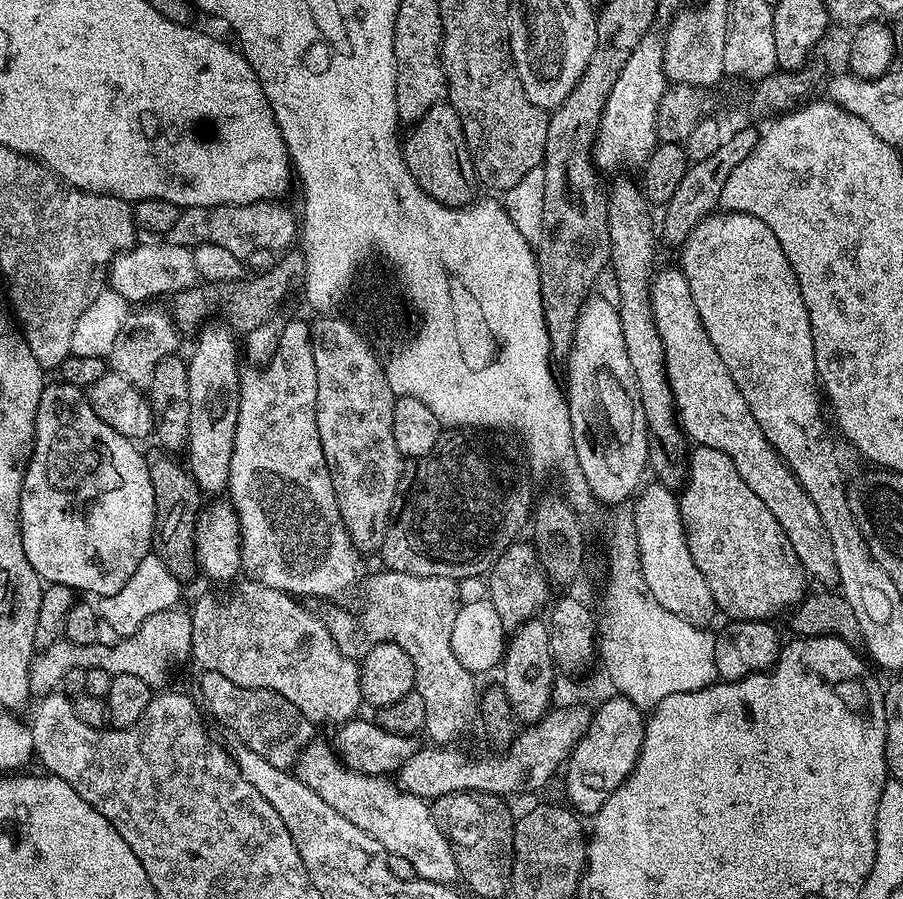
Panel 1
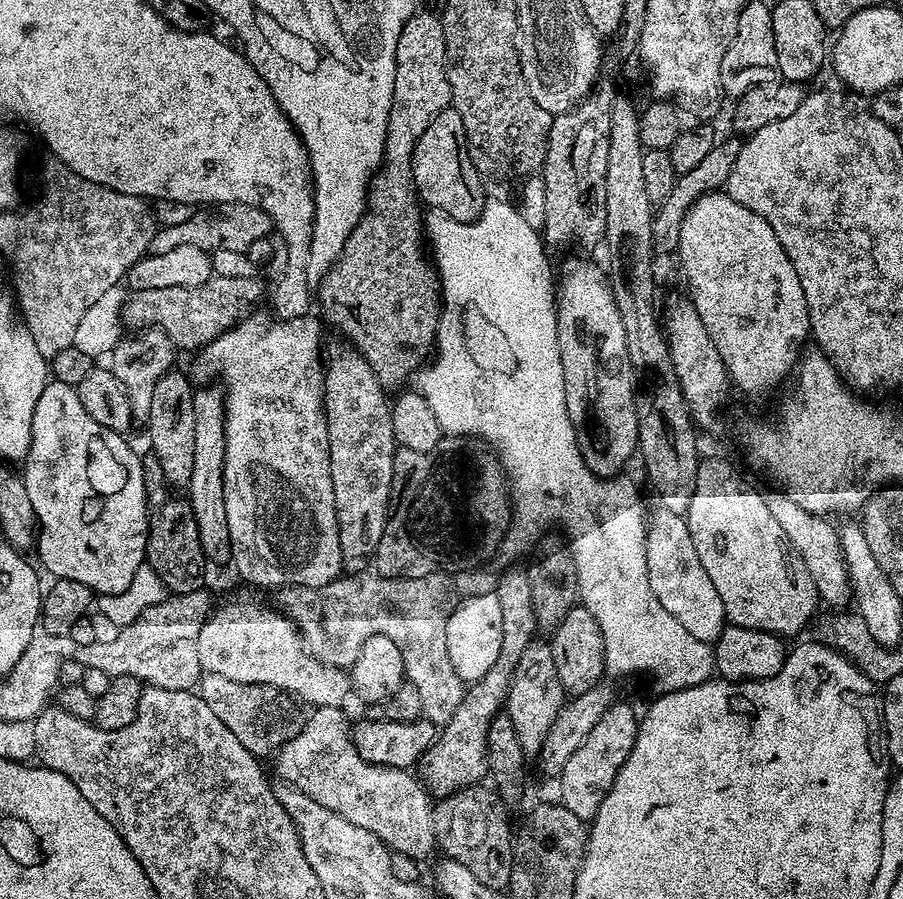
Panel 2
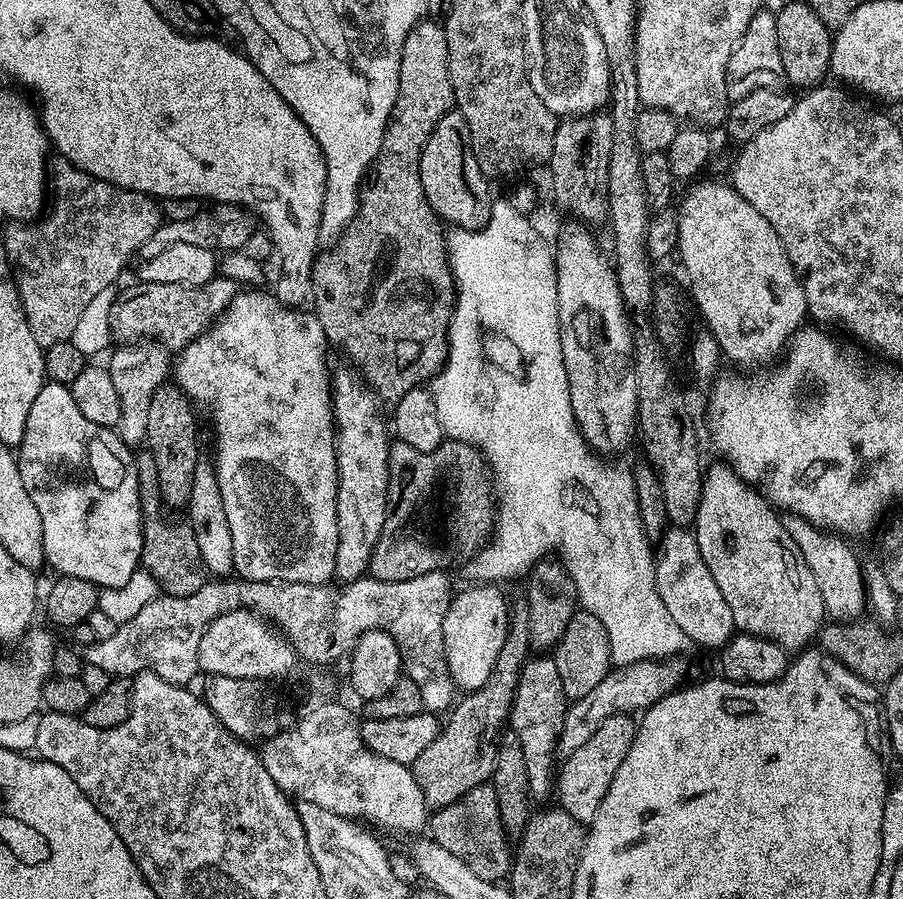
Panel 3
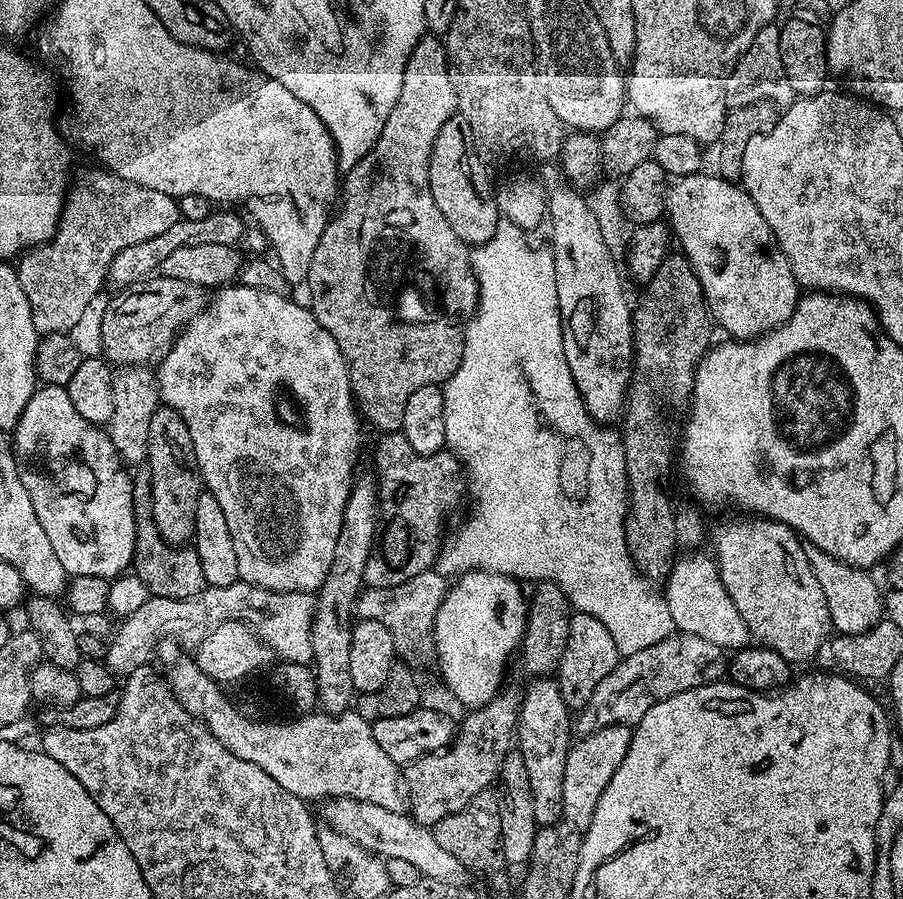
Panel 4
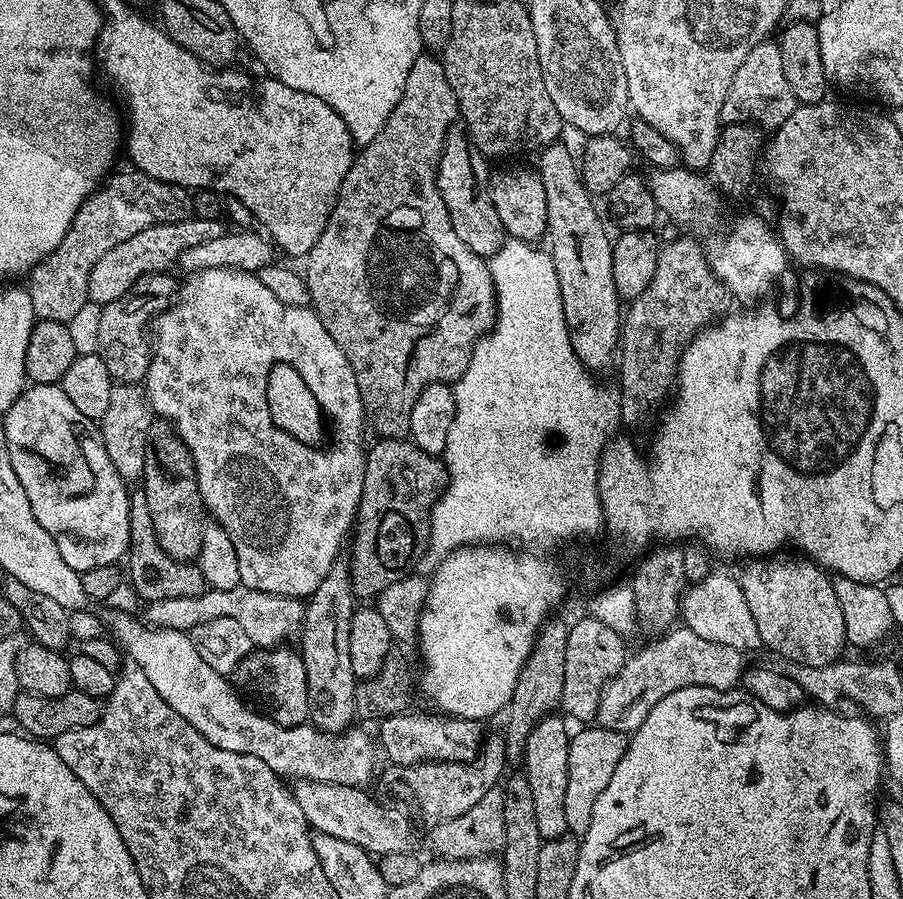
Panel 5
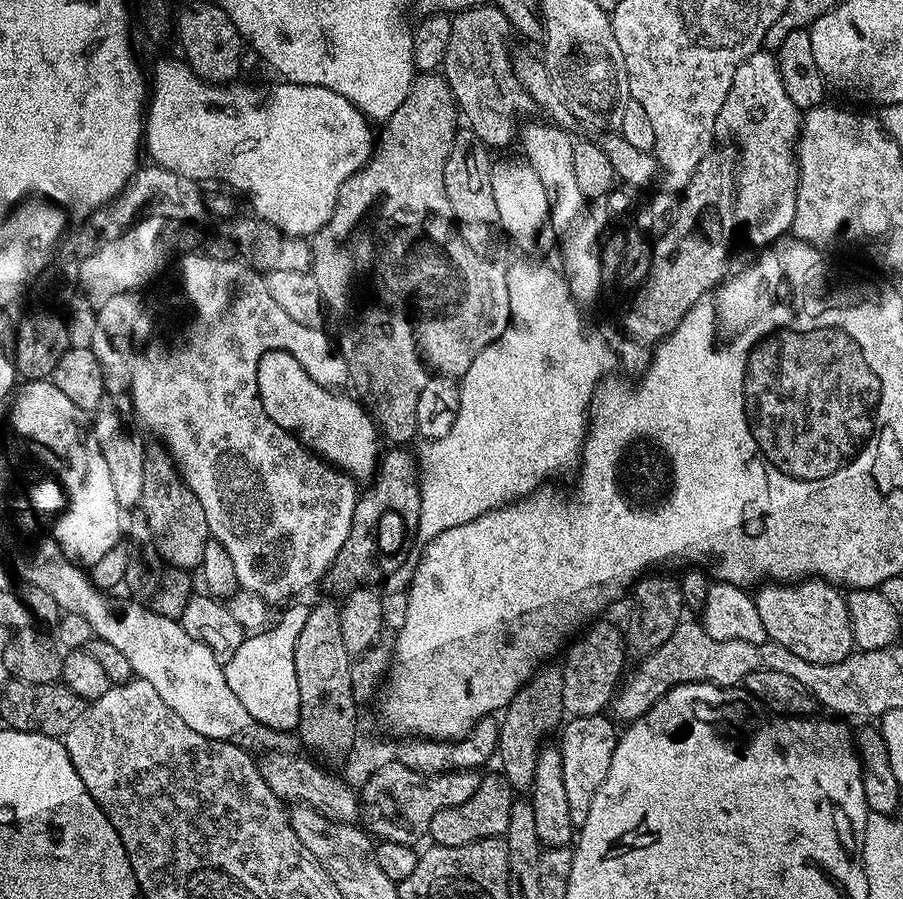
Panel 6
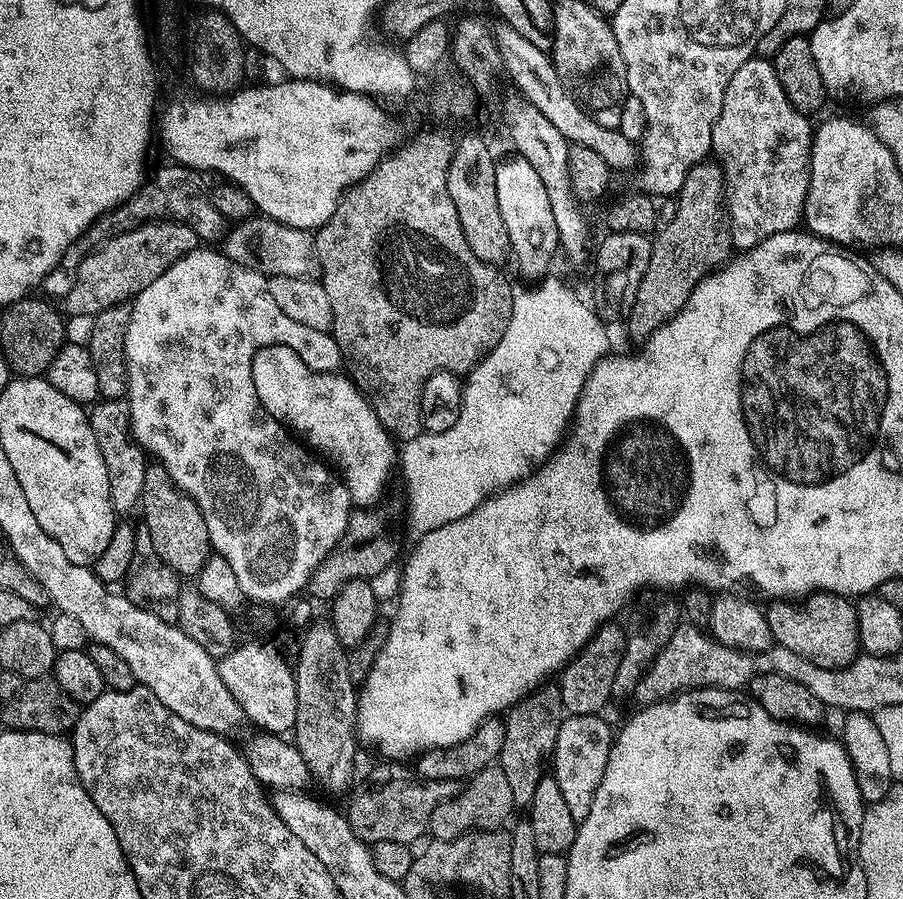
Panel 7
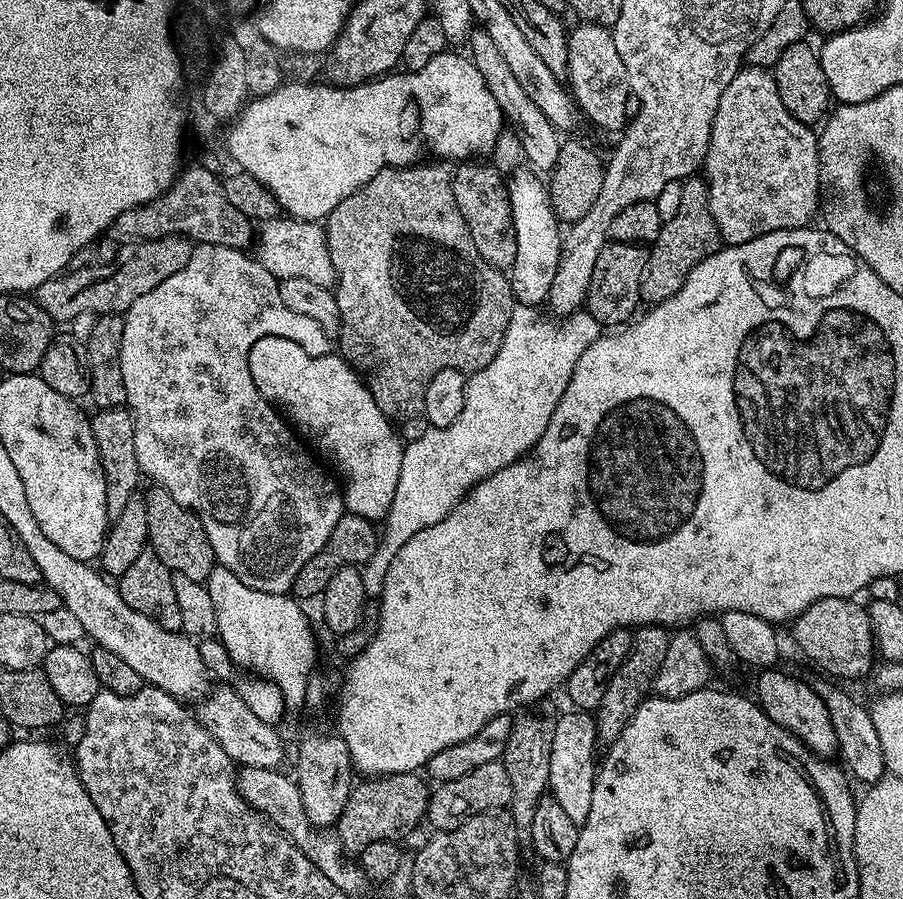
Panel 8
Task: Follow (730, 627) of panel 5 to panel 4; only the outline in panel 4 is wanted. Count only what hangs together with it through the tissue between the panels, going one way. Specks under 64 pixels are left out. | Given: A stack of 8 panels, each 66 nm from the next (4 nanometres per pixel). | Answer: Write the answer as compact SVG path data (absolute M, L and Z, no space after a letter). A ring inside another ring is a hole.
M681 555L668 575L668 589L663 589L662 595L668 603L672 623L680 632L698 635L723 650L743 648L750 640L746 622L742 622L738 606L734 606L730 594L726 592L726 586L722 584L715 559L711 555L702 555Z

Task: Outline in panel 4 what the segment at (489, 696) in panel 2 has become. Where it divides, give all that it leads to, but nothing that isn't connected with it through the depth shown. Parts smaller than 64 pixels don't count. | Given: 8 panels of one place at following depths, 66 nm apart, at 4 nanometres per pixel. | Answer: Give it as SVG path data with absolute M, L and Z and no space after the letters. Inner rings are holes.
M511 682L505 683L494 699L480 708L471 709L468 717L459 721L456 738L447 748L428 752L406 765L406 792L415 819L431 826L442 818L450 818L450 814L466 810L478 794L489 791L497 783L503 760L514 748L521 699L522 688Z

